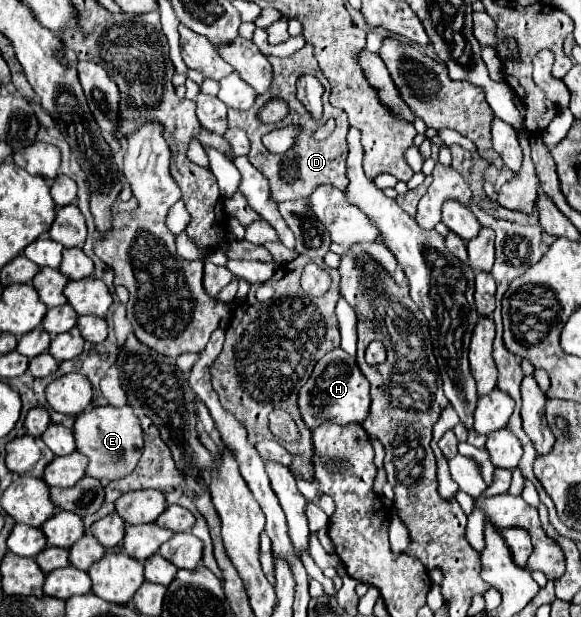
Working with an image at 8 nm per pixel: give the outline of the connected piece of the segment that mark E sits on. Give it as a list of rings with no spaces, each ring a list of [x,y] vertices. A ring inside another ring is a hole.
[[[100,405],[86,409],[76,417],[74,423],[74,437],[76,437],[76,451],[86,455],[90,459],[86,475],[96,477],[96,479],[120,479],[126,477],[138,463],[142,455],[142,429],[140,421],[134,415],[132,407],[112,407],[112,405]]]

